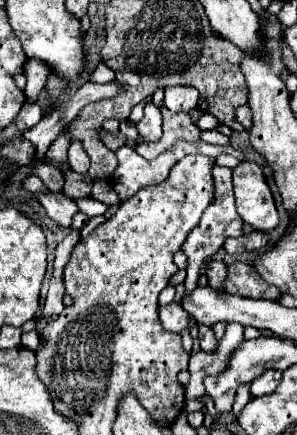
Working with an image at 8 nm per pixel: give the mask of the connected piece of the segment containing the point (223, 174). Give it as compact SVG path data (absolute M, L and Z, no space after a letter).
M213 167L213 179L215 179L215 203L209 205L201 217L201 223L189 233L183 253L189 257L187 265L187 277L185 277L185 291L193 291L199 279L199 269L205 265L207 259L211 259L225 243L227 237L239 237L243 233L243 219L237 215L235 201L233 201L233 183L231 183L231 169L227 167Z

